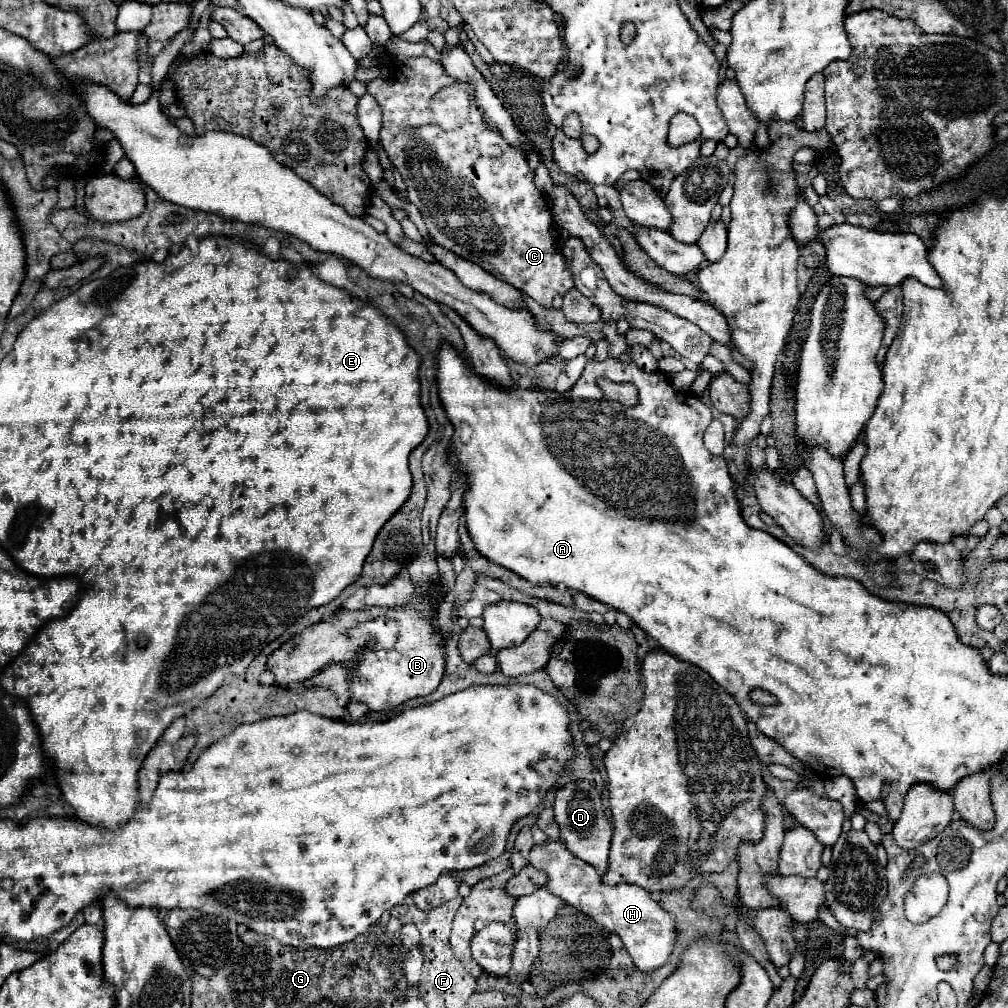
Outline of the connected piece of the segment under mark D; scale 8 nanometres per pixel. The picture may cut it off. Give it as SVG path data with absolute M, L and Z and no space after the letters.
M577 780L577 782L567 782L565 786L557 788L553 810L555 810L555 820L559 824L559 830L561 830L561 840L567 844L567 848L573 854L577 854L577 858L589 862L601 874L605 874L609 868L609 846L611 846L613 826L607 818L601 792L595 790L595 784L589 780Z

